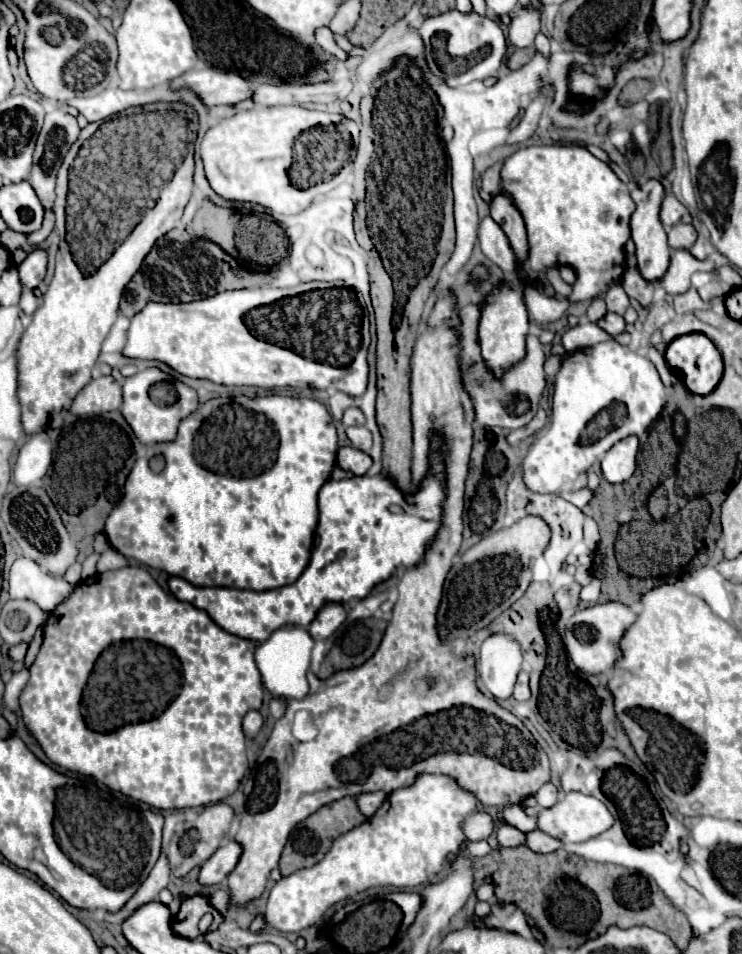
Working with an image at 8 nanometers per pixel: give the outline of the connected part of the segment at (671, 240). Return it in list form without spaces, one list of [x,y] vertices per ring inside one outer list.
[[[674,224],[668,228],[668,246],[672,250],[688,250],[696,240],[696,230],[692,224]]]

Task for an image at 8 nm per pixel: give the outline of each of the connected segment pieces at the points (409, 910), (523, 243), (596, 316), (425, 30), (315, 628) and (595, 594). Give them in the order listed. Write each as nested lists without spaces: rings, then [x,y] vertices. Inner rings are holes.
[[[390,892],[388,900],[392,900],[404,914],[398,933],[398,935],[402,935],[408,929],[408,924],[412,924],[414,916],[416,916],[416,908],[420,908],[420,896],[414,892]]]
[[[500,192],[498,196],[494,196],[494,200],[490,204],[490,214],[492,214],[492,220],[506,234],[506,238],[508,238],[512,250],[514,250],[516,264],[524,264],[528,260],[526,226],[524,226],[524,220],[522,220],[520,212],[512,204],[512,200],[506,194]]]
[[[594,298],[592,300],[592,304],[590,304],[590,308],[588,308],[588,312],[586,312],[586,318],[590,320],[590,322],[596,322],[596,320],[600,320],[600,316],[604,316],[606,314],[606,302],[604,302],[604,298]]]
[[[450,10],[450,12],[440,14],[440,16],[430,16],[418,28],[418,34],[422,36],[424,56],[426,56],[428,64],[434,64],[432,58],[430,58],[430,40],[432,40],[432,36],[438,36],[438,34],[446,36],[446,52],[452,56],[452,74],[450,74],[452,82],[448,84],[448,78],[446,78],[444,72],[440,72],[440,68],[438,68],[438,78],[444,80],[444,84],[450,86],[450,88],[464,86],[472,80],[484,80],[488,76],[496,76],[498,68],[506,60],[506,36],[504,36],[500,24],[486,18],[486,16],[478,16],[476,12],[460,14],[458,10]]]
[[[328,602],[324,604],[316,618],[310,622],[308,626],[308,632],[312,634],[314,640],[324,640],[328,638],[342,622],[346,620],[346,608],[344,604],[336,604],[336,602]]]
[[[594,578],[588,585],[583,587],[580,592],[580,600],[587,602],[597,602],[601,593],[600,580]]]

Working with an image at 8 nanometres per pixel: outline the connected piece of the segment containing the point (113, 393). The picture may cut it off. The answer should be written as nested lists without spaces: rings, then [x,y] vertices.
[[[98,376],[84,386],[72,402],[74,416],[98,416],[102,412],[118,410],[122,404],[122,386],[112,376]]]

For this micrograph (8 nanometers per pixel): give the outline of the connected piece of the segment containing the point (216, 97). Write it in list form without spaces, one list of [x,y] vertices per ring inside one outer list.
[[[198,70],[186,72],[174,80],[170,80],[170,90],[192,90],[204,106],[218,106],[218,104],[236,104],[240,100],[250,98],[252,90],[242,76],[232,72],[218,72],[218,70]]]

